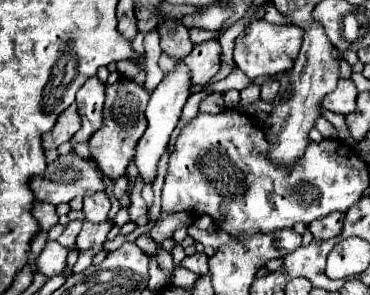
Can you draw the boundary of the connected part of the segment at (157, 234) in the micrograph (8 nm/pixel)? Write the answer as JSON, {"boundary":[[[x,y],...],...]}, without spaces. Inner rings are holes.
{"boundary":[[[161,214],[155,228],[149,234],[155,242],[163,242],[165,238],[171,238],[177,228],[189,226],[191,222],[193,222],[191,214]]]}

